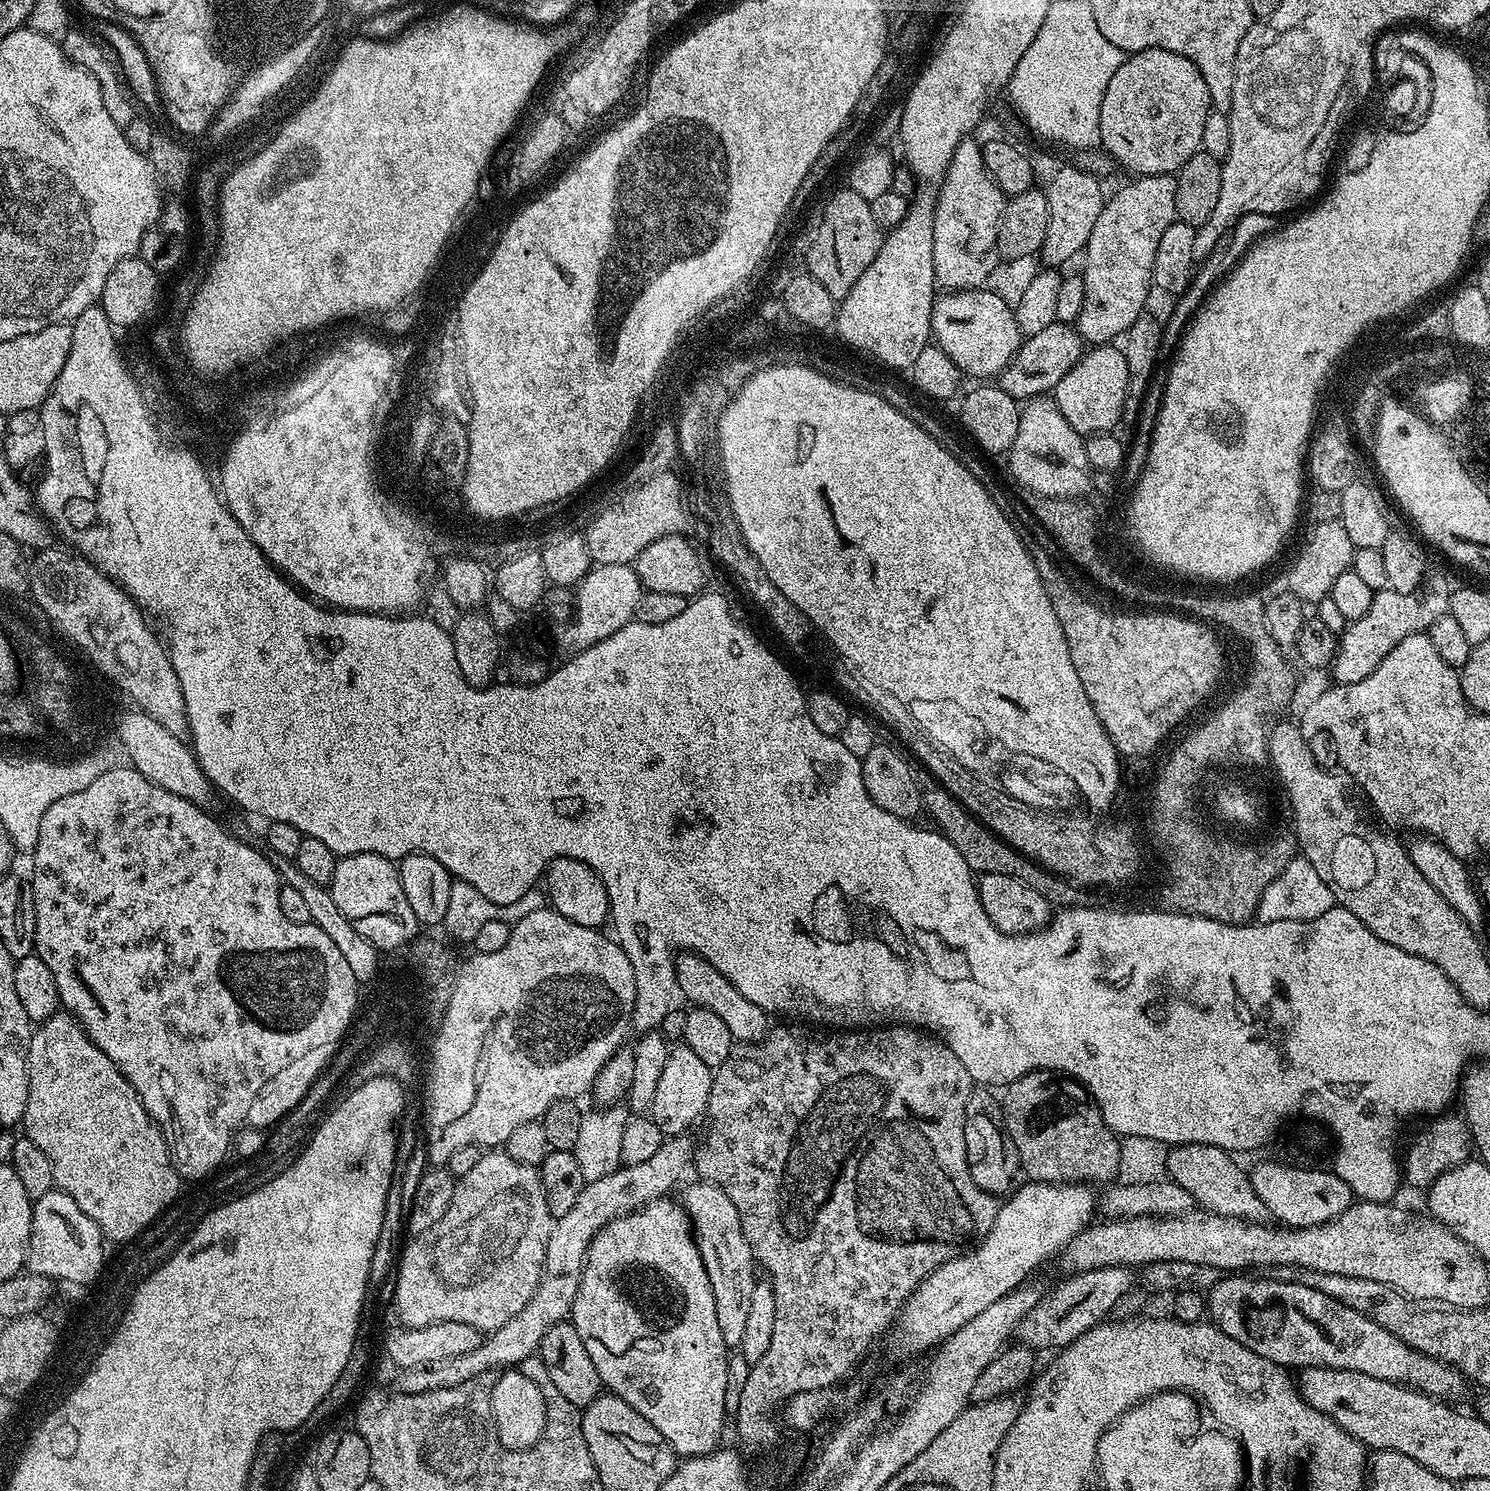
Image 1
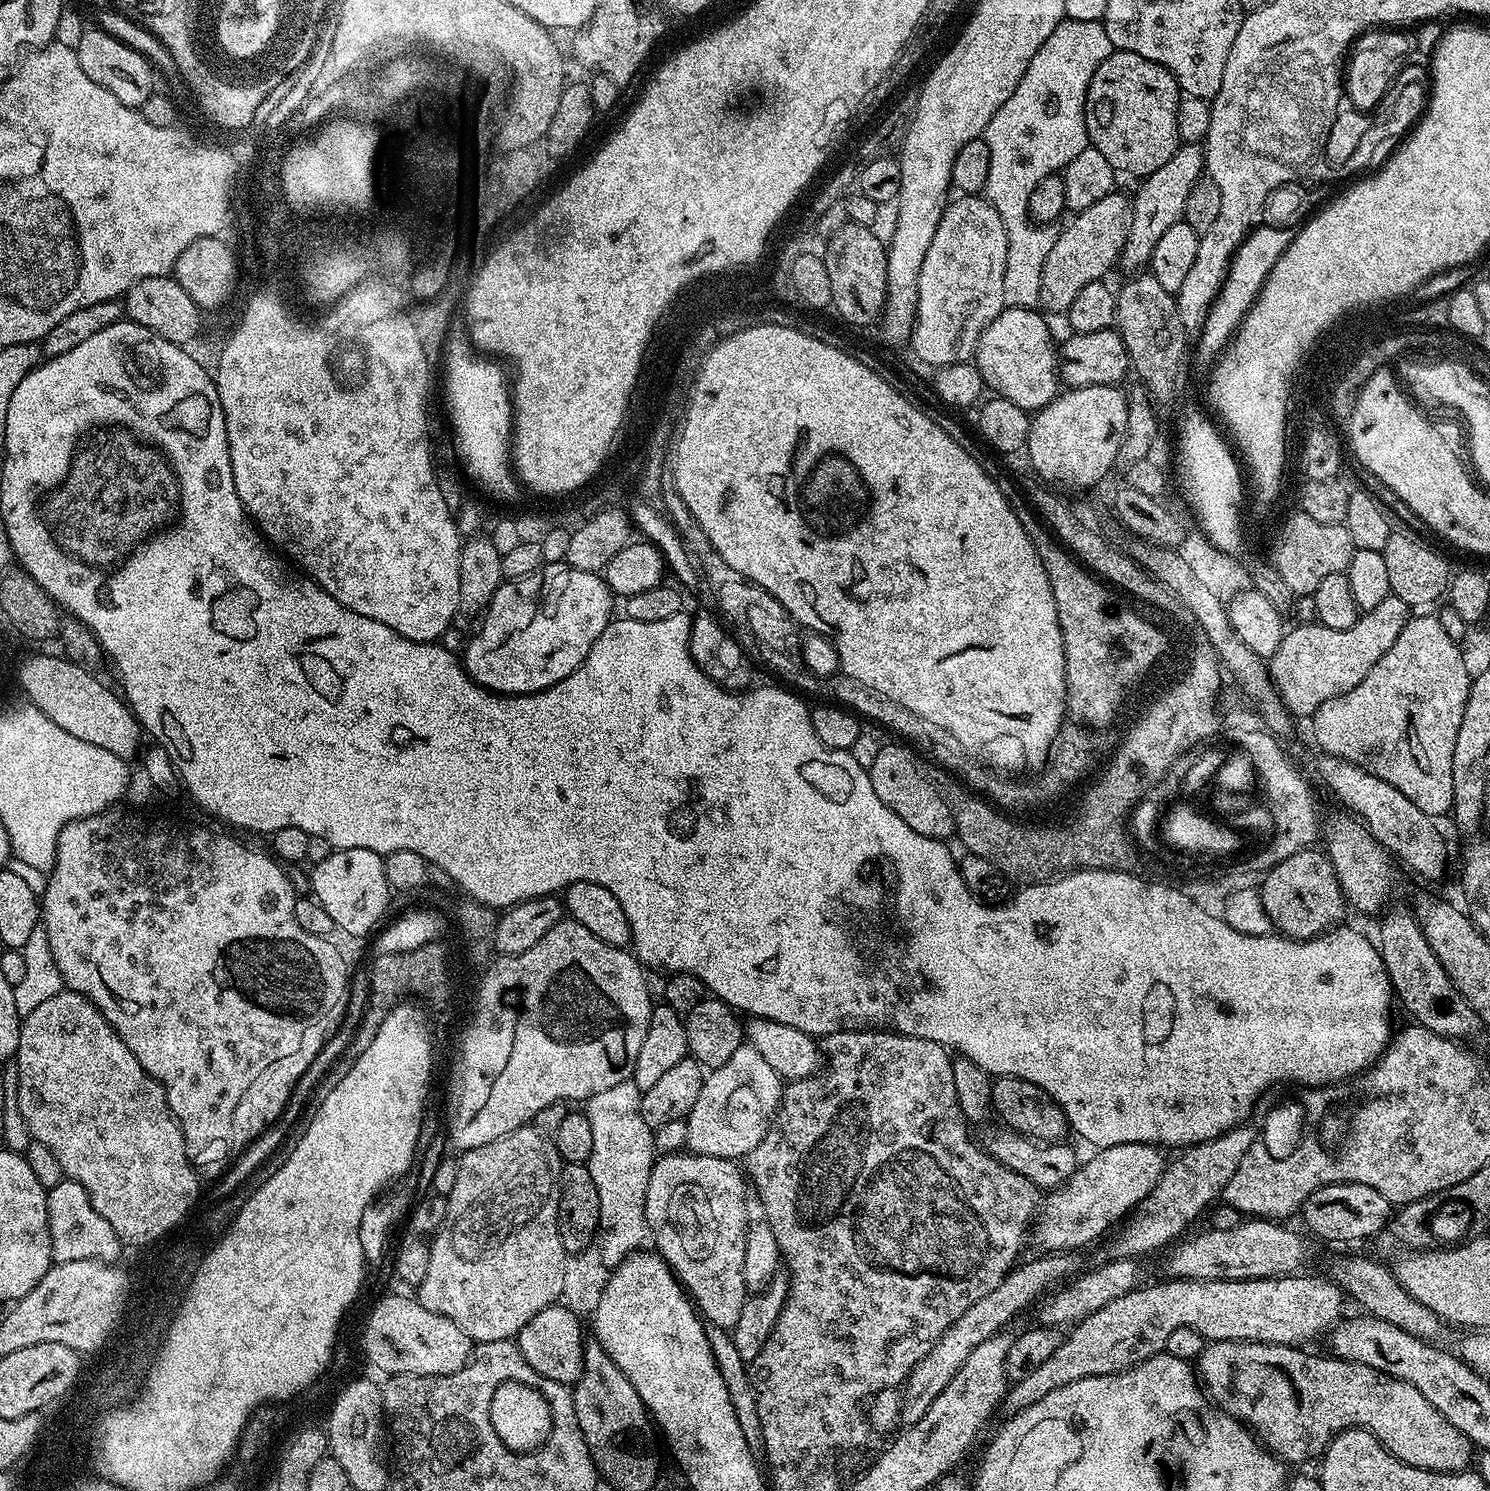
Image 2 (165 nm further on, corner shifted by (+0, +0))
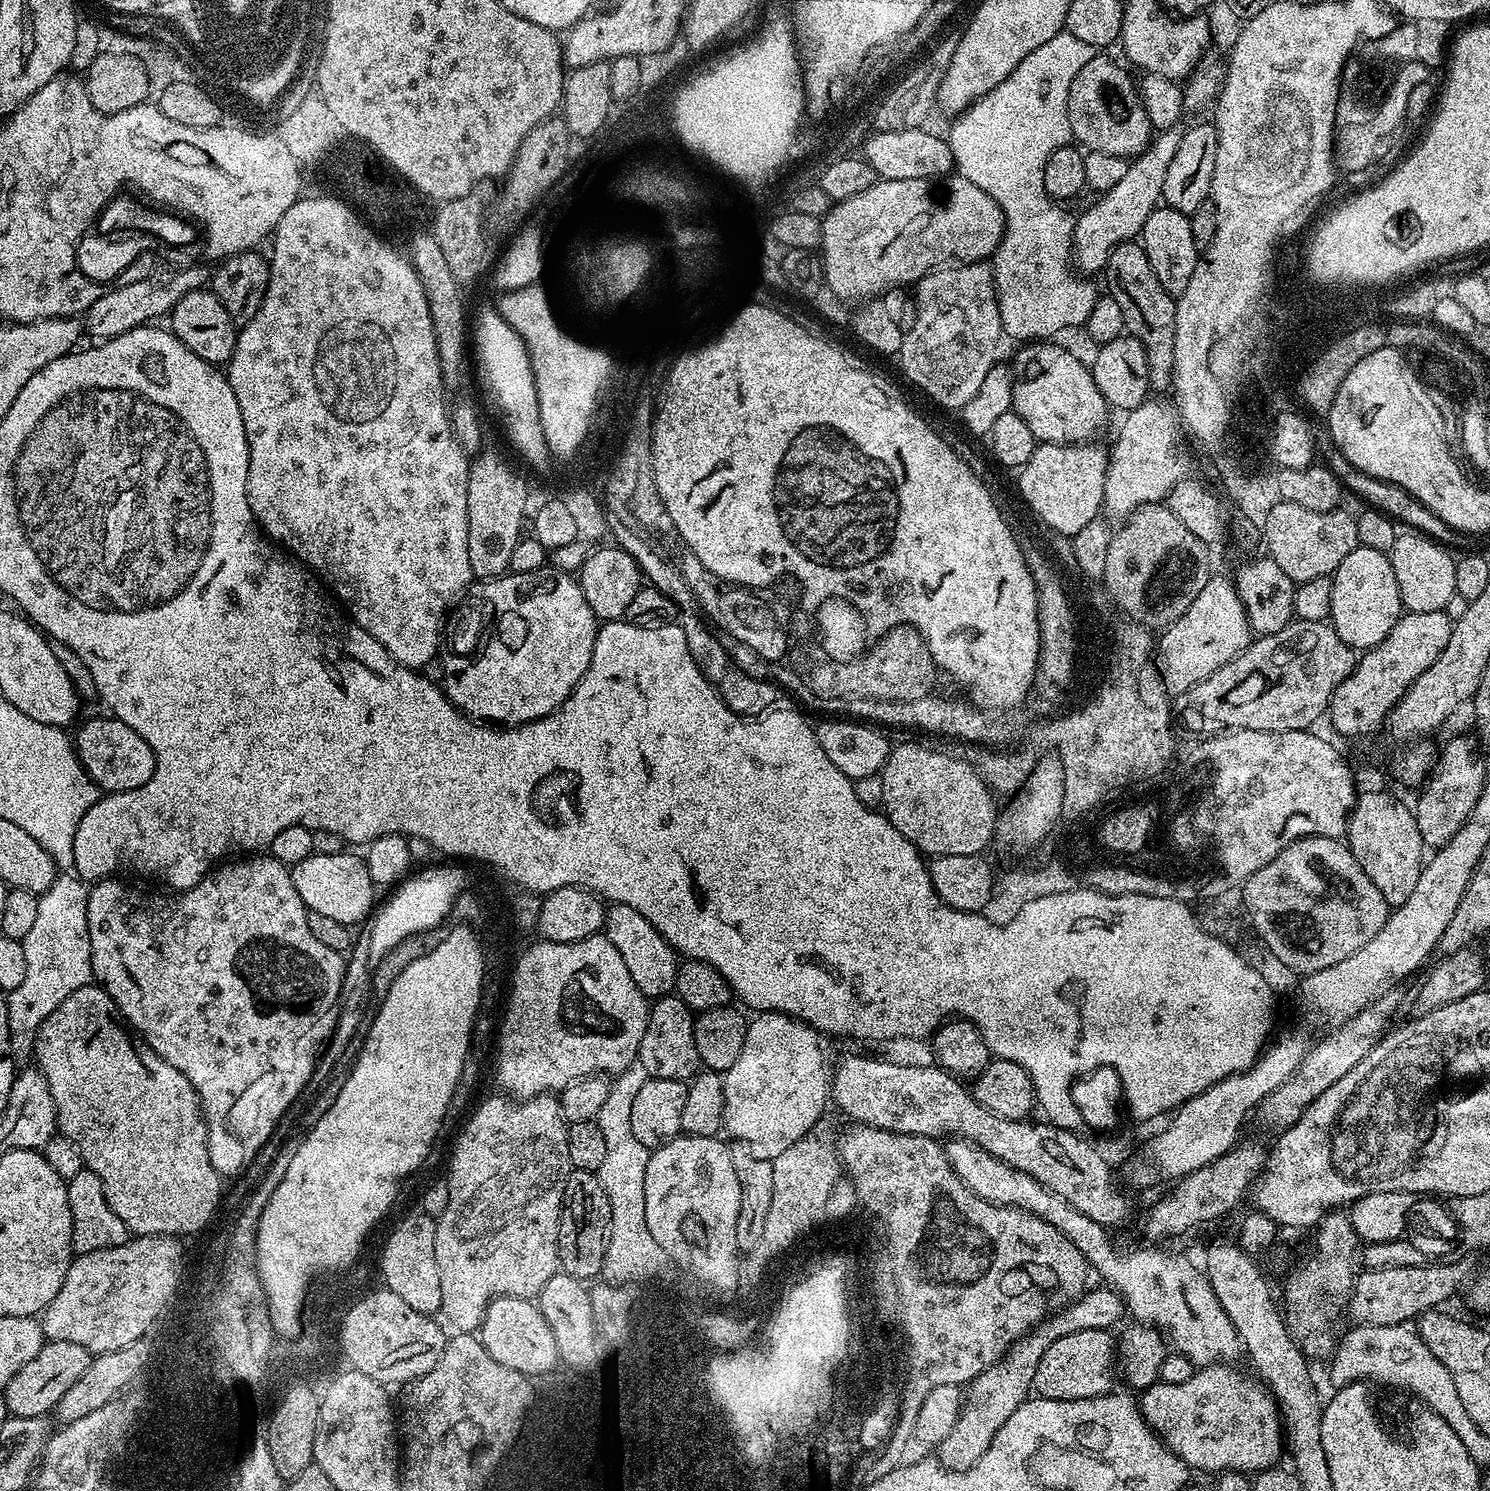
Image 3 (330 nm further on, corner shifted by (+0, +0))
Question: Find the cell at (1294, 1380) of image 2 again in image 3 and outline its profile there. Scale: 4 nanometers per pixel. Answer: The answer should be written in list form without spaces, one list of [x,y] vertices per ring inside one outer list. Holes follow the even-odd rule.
[[[1231,1363],[1219,1366],[1204,1366],[1196,1370],[1186,1382],[1166,1384],[1157,1382],[1139,1393],[1138,1403],[1144,1421],[1156,1435],[1193,1469],[1202,1468],[1211,1474],[1225,1470],[1255,1474],[1273,1467],[1286,1448],[1286,1437],[1282,1431],[1281,1409],[1267,1384],[1251,1371],[1243,1372]]]

